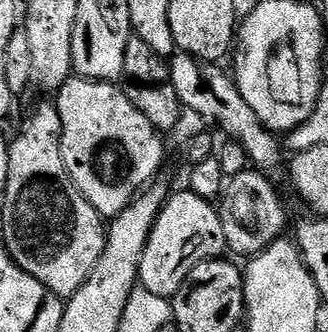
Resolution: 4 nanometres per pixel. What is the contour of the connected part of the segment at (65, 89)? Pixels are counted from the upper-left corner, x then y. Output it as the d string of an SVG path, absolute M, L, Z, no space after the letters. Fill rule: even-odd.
M68 78L55 94L55 105L61 121L61 151L67 172L79 192L99 212L102 219L112 220L122 214L137 195L154 181L165 162L162 135L149 120L127 100L120 85L111 82L92 82L89 78Z

